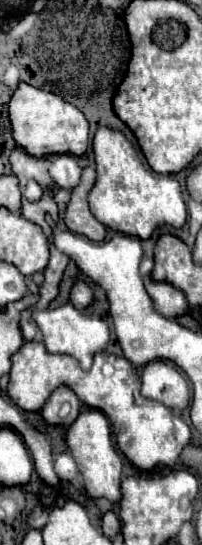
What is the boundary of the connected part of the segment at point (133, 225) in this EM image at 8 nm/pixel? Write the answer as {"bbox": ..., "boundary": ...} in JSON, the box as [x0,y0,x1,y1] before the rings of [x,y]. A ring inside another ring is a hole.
{"bbox":[88,128,186,240],"boundary":[[[100,128],[92,142],[96,156],[96,184],[88,194],[90,210],[106,228],[126,236],[148,240],[162,226],[182,228],[186,224],[186,204],[180,182],[174,176],[156,174],[140,158],[126,136],[112,128]]]}

